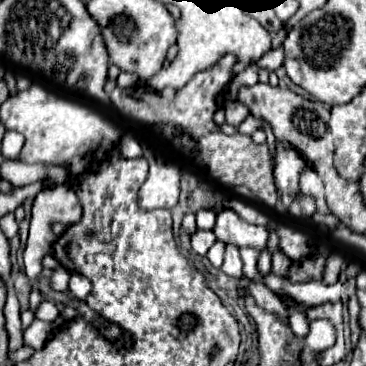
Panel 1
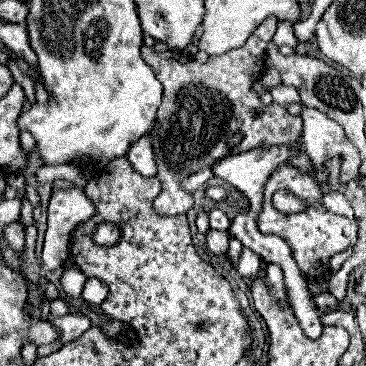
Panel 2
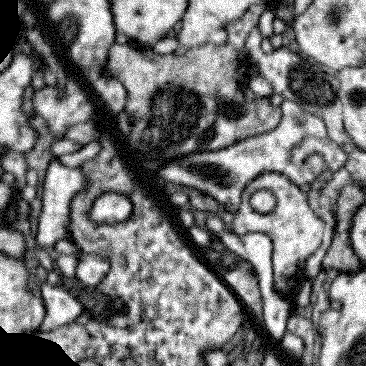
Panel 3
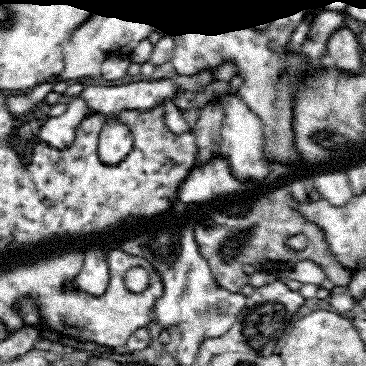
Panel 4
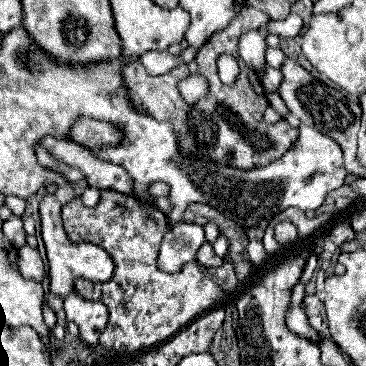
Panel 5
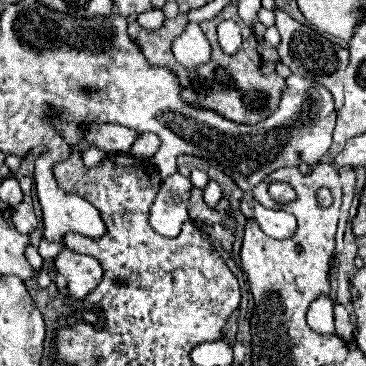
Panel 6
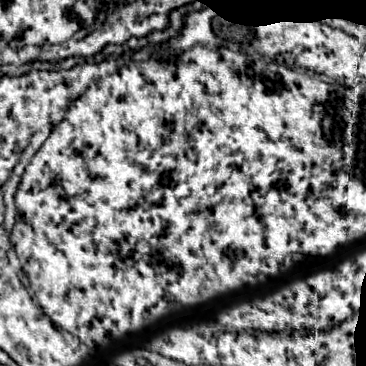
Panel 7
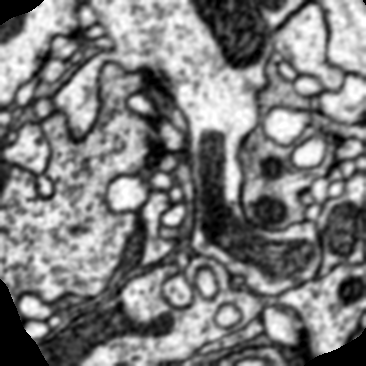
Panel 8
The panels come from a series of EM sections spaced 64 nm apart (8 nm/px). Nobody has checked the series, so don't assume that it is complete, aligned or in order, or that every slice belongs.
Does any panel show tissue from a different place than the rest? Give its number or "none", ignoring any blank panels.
7

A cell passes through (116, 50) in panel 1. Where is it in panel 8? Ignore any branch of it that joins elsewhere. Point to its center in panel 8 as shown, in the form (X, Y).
(302, 40)

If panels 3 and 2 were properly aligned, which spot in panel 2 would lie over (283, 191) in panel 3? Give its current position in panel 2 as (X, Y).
(306, 193)

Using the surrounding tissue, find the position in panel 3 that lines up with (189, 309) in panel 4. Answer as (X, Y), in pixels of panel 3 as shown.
(297, 152)

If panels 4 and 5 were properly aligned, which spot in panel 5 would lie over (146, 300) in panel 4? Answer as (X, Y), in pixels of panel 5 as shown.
(302, 220)

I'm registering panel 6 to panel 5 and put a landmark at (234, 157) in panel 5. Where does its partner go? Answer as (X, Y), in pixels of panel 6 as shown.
(226, 114)

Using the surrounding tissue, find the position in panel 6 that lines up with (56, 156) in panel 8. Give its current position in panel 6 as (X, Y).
(100, 255)

